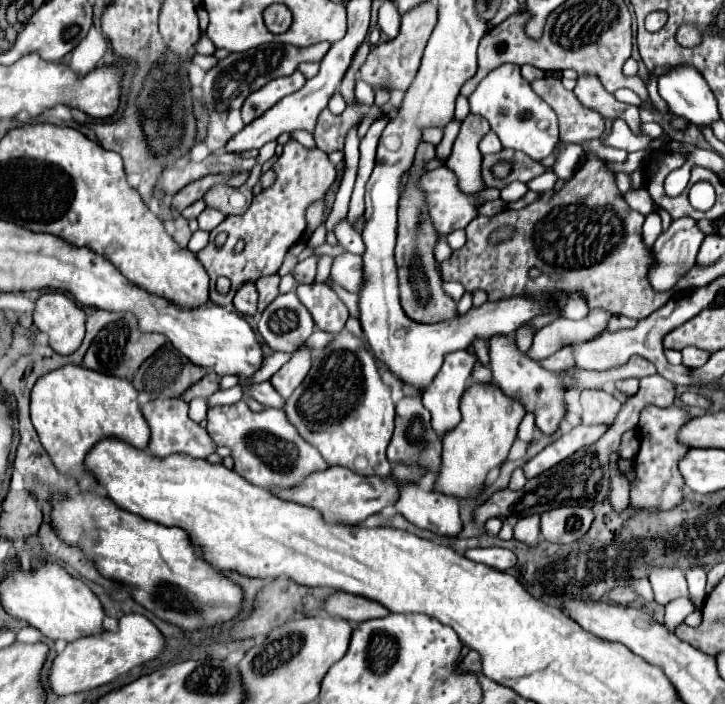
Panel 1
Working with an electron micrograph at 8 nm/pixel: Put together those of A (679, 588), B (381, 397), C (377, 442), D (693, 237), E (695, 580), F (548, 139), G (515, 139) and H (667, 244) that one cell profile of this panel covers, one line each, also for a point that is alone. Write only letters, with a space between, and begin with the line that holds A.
A
B C
D H
E
F G

